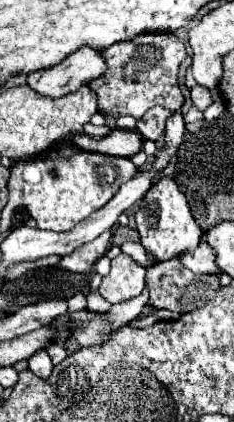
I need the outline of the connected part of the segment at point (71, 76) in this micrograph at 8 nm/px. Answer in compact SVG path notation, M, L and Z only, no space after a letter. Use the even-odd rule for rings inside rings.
M81 47L69 57L65 57L59 65L49 69L41 69L29 75L29 87L41 95L63 97L67 93L77 91L83 83L89 83L105 73L107 65L101 49Z

